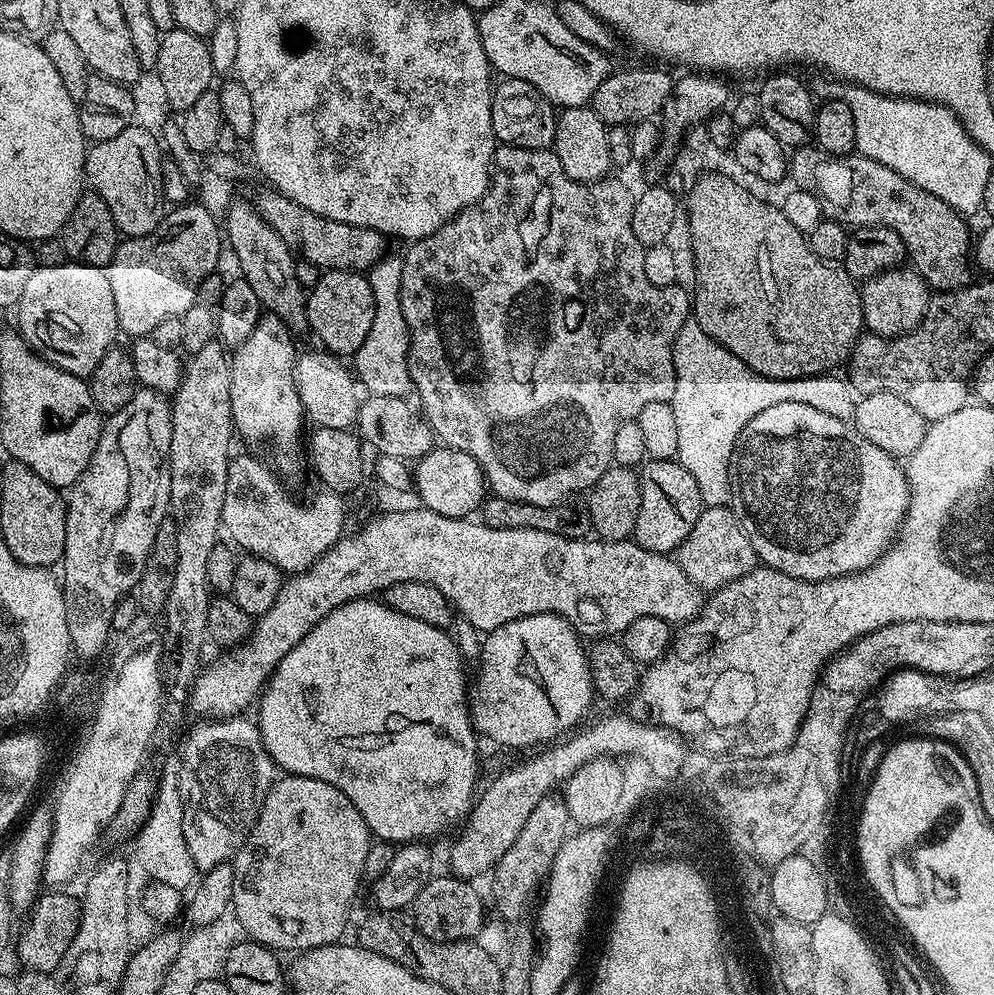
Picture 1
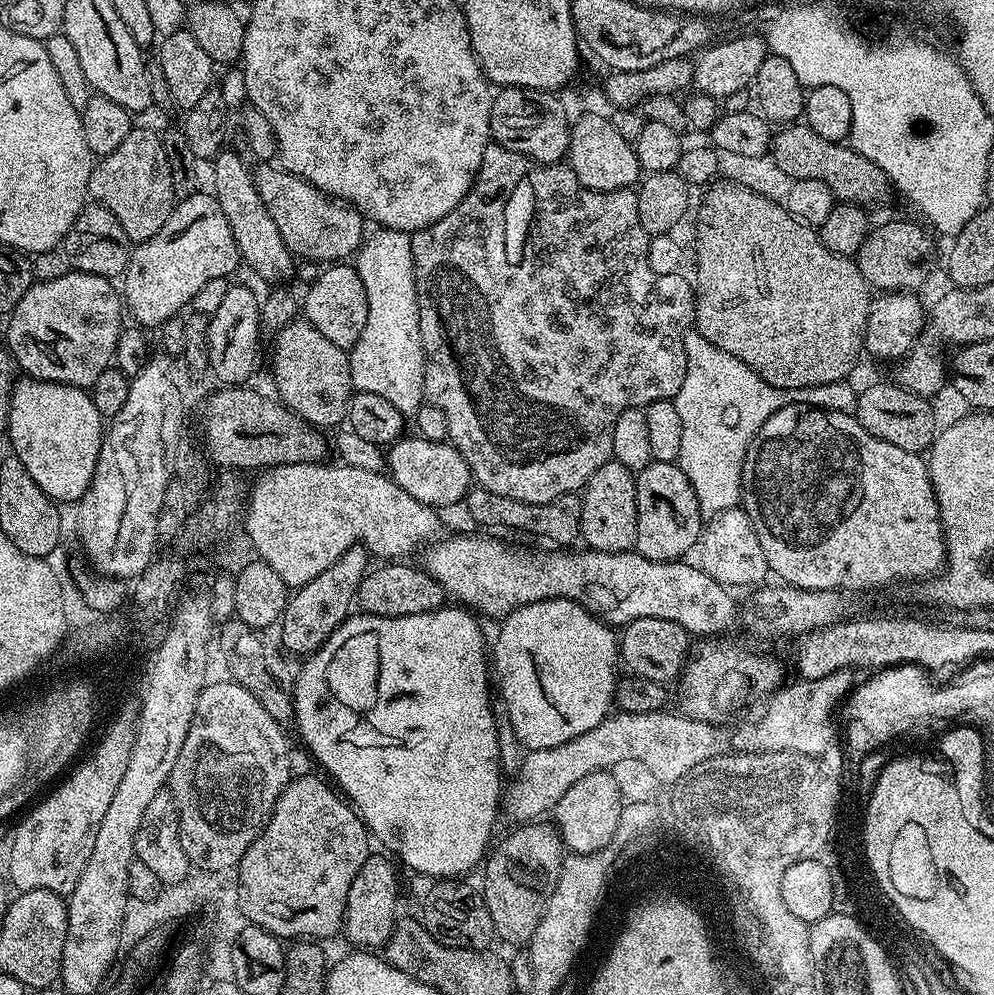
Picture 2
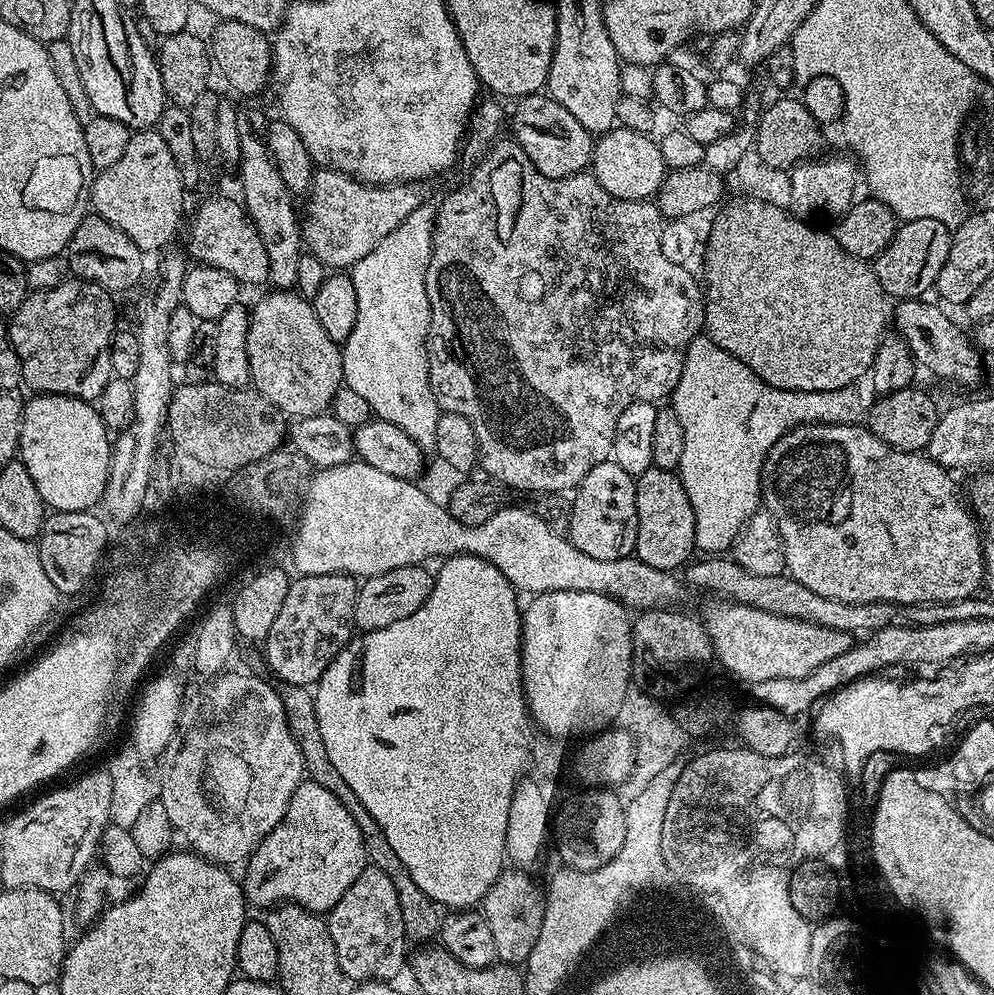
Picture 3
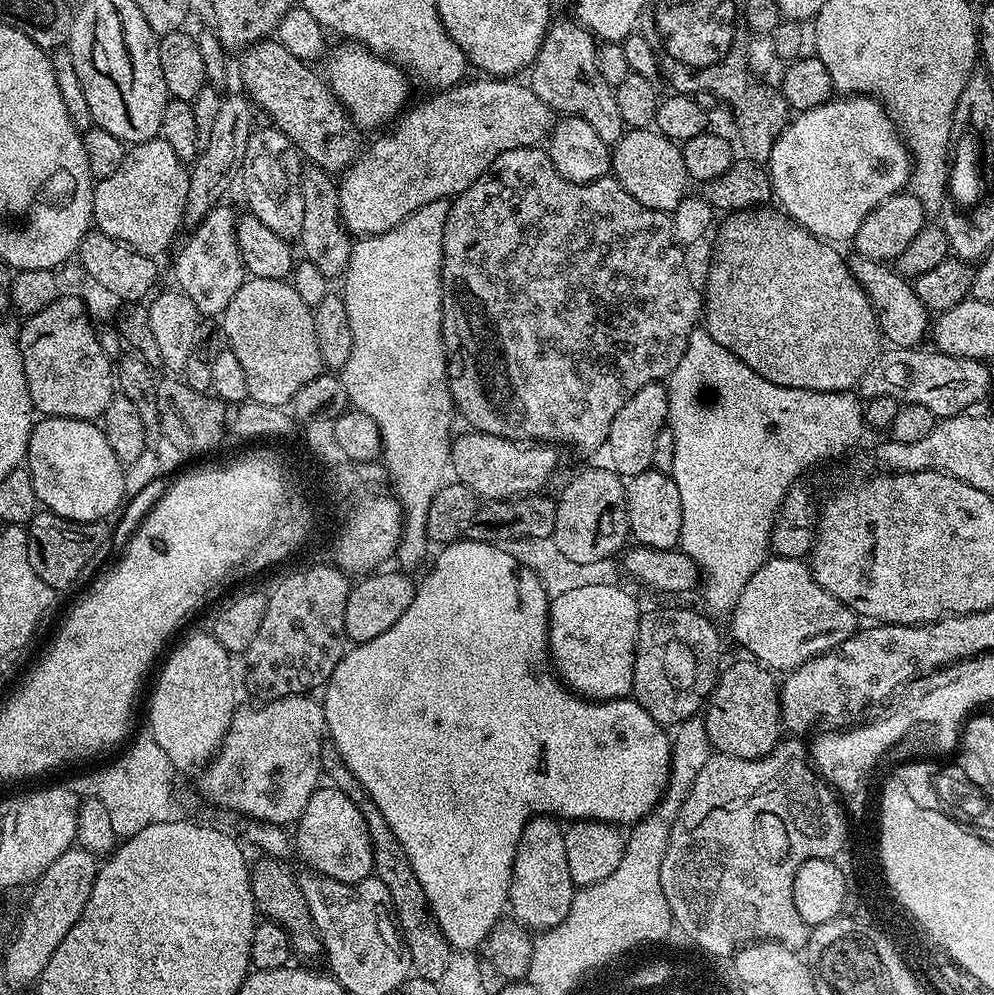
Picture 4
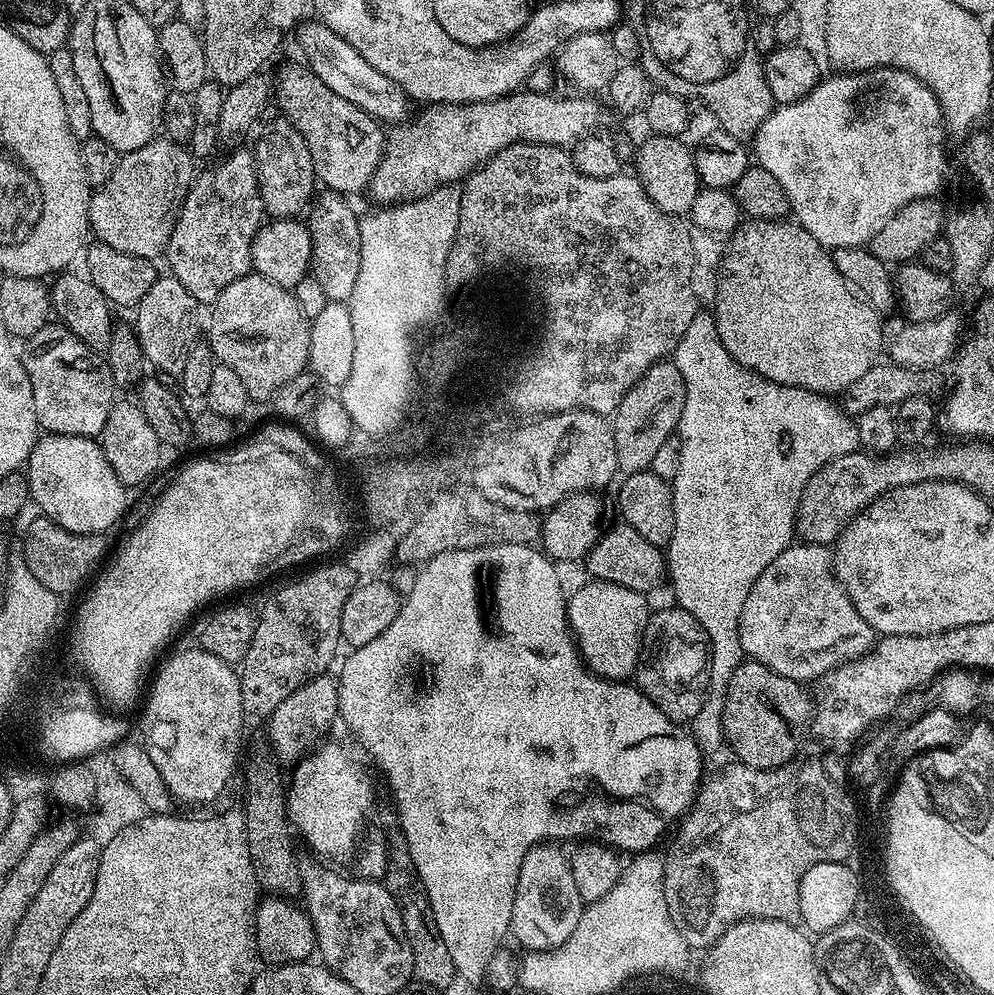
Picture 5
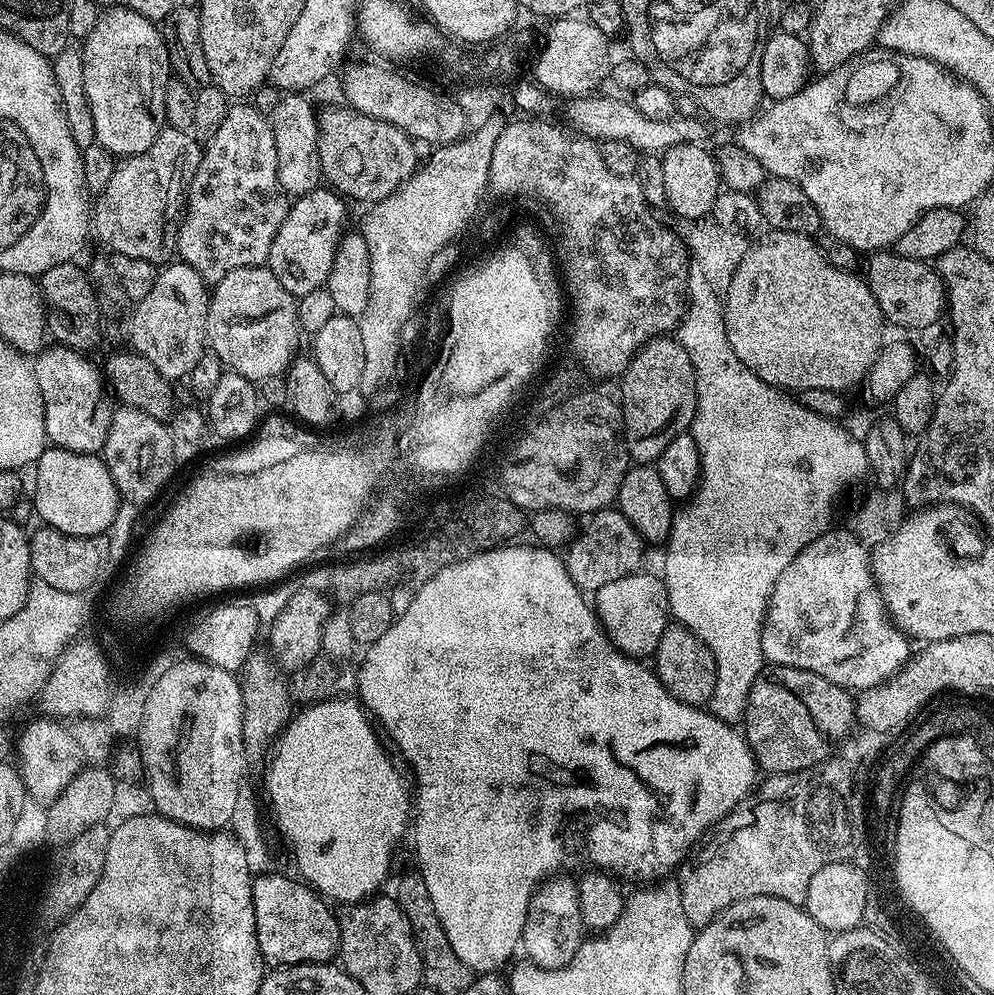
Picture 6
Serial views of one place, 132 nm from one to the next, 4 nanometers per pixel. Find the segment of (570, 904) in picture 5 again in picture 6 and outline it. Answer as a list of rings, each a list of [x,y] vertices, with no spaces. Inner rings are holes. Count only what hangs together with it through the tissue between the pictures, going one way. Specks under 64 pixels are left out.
[[[566,877],[550,878],[537,887],[526,914],[522,952],[529,956],[525,957],[535,967],[546,970],[564,968],[570,962],[570,958],[578,954],[578,946],[586,936],[586,929],[578,906],[577,881],[564,878]]]

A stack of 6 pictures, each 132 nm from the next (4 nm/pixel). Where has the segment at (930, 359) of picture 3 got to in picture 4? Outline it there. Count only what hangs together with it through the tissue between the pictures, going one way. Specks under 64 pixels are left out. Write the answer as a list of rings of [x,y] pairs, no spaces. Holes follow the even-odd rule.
[[[859,254],[853,257],[850,260],[852,273],[872,303],[881,337],[889,345],[898,348],[915,348],[923,345],[925,343],[923,340],[926,340],[930,332],[930,309],[920,301],[915,287],[885,261],[866,260]]]

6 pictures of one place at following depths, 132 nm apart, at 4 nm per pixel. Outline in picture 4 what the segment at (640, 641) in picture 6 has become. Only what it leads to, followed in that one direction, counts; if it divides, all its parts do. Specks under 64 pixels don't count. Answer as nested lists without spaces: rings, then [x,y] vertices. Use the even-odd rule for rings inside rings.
[[[619,583],[581,586],[551,597],[548,606],[548,650],[555,671],[575,695],[593,702],[633,695],[636,635],[642,608],[620,587]]]

